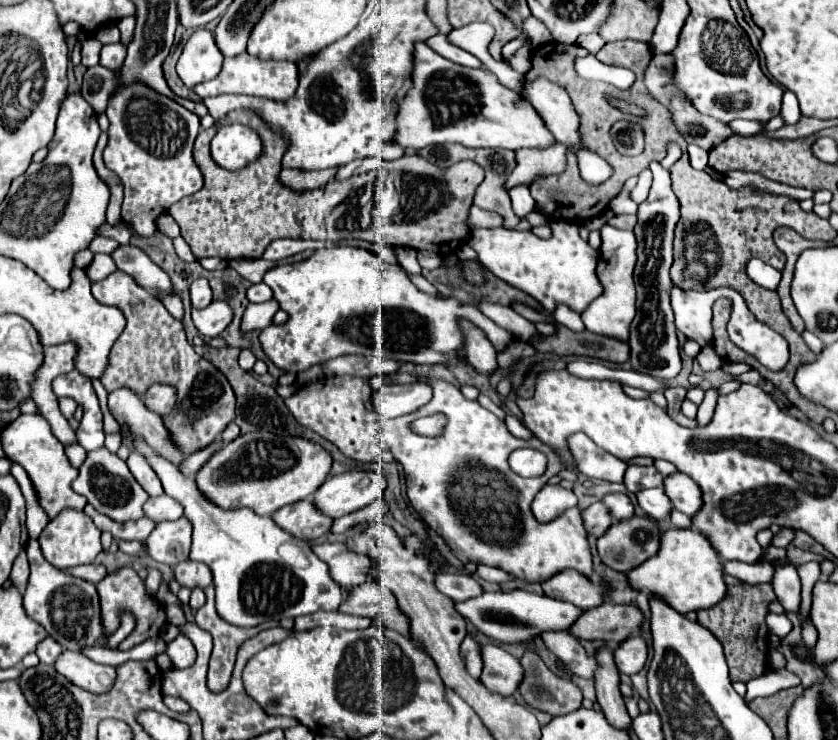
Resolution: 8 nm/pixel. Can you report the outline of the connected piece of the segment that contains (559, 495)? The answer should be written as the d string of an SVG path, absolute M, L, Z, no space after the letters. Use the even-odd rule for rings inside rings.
M547 484L535 496L531 508L539 522L549 522L549 520L557 518L561 512L565 512L567 508L573 508L575 504L577 504L577 496L571 490Z

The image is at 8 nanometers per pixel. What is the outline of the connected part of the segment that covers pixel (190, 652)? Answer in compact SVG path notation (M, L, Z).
M179 634L173 642L167 644L167 654L173 660L175 668L189 668L193 664L193 660L197 658L195 648L185 634Z

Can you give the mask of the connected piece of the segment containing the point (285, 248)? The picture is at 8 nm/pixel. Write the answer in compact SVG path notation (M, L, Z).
M283 238L283 240L273 240L273 244L269 244L269 248L263 252L263 260L269 262L279 262L285 260L297 252L303 250L317 250L321 248L325 242L315 242L315 240L291 240L291 238Z

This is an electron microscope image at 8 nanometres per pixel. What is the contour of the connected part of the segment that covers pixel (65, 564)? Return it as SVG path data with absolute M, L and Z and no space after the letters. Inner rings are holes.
M63 510L57 518L49 520L45 530L39 536L39 544L43 550L43 556L49 564L53 564L57 570L67 570L83 564L93 564L95 556L103 550L101 548L101 532L93 524L93 520L85 512L77 510Z

